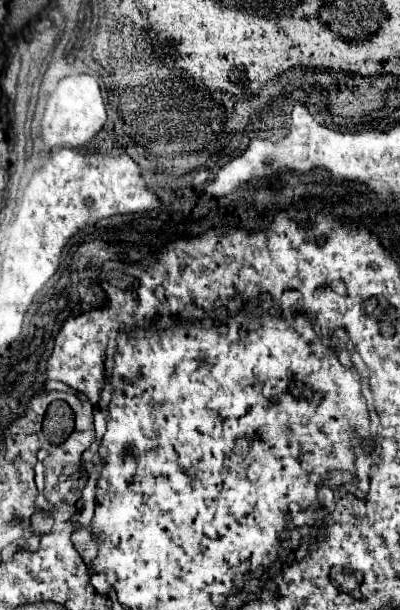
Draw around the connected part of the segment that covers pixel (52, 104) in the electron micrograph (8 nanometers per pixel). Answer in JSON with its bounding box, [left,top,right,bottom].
[40,74,106,148]

